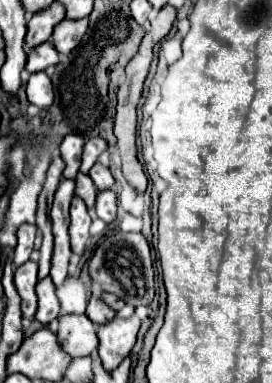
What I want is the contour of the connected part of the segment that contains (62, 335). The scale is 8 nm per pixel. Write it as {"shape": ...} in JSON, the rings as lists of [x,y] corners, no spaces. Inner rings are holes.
{"shape":[[[64,315],[60,317],[58,343],[70,357],[86,357],[98,349],[96,325],[86,315]]]}

